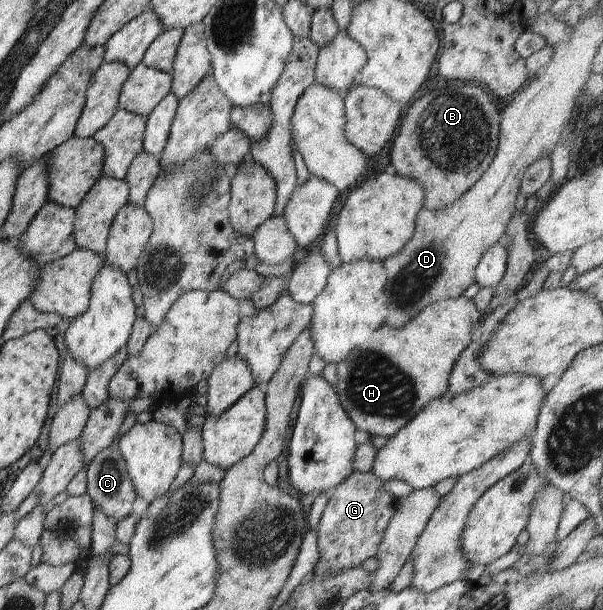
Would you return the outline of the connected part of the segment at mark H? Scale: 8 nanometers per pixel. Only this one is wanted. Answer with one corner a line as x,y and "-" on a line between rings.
467,297
439,300
427,305
417,317
407,321
401,329
391,329
389,325
381,325
365,344
353,349
353,353
349,353
345,361
337,363
339,379
334,391
355,428
365,431
371,437
391,438
411,419
417,417
417,413
425,405
447,395
453,367
461,353
472,343
472,330
483,316
473,301

